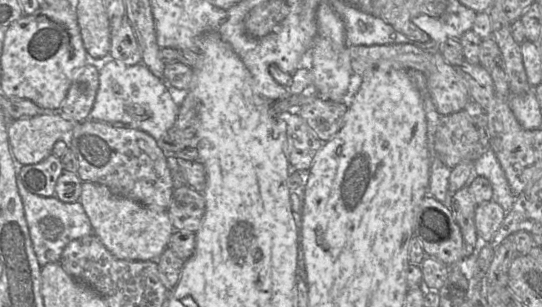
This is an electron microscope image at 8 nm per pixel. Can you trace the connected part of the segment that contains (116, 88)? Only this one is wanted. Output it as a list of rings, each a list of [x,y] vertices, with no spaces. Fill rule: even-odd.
[[[107,58],[100,64],[99,88],[89,118],[139,129],[158,141],[174,127],[179,111],[179,96],[182,93],[185,92],[173,92],[164,79],[155,76],[142,63],[126,65],[121,61]]]

